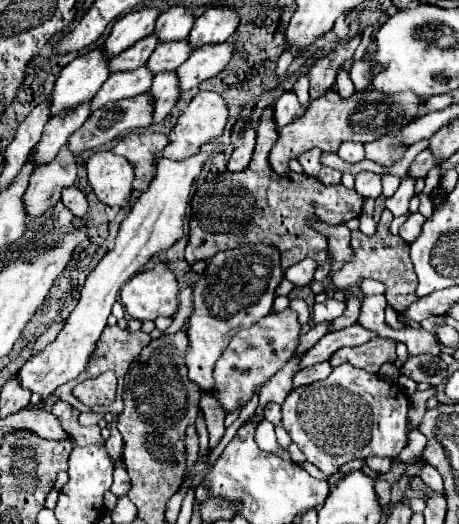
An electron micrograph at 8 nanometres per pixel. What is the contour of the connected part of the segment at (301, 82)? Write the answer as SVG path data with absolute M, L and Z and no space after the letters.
M300 75L300 79L294 85L294 93L298 95L298 101L304 103L304 107L310 105L310 95L308 95L308 77Z

